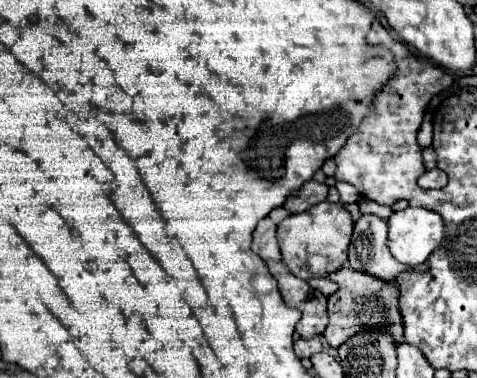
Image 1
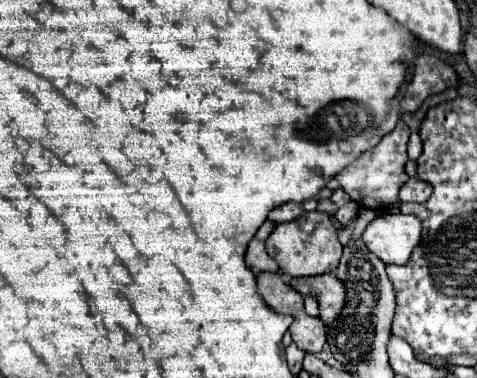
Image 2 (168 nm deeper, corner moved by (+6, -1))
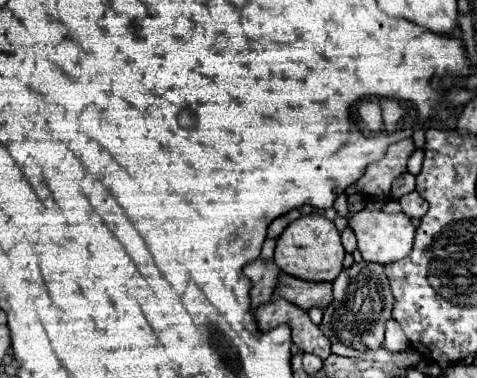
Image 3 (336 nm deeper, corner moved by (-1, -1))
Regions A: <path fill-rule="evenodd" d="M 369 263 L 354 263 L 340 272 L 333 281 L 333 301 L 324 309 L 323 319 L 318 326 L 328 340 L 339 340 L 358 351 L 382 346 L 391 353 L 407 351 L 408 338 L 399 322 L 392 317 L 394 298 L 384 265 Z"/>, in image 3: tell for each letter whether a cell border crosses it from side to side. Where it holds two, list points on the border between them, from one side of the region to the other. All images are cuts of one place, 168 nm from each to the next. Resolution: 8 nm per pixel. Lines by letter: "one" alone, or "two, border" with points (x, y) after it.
A: two, border (392, 317), (384, 324), (383, 345)

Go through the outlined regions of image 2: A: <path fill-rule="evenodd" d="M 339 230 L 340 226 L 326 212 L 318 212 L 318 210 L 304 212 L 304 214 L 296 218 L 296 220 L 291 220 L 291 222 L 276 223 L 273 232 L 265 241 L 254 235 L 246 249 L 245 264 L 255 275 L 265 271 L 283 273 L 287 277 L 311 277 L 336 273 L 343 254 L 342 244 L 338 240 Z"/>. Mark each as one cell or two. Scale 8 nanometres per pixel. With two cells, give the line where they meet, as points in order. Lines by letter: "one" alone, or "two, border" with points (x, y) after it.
A: two, border (265, 241), (265, 250), (277, 264), (279, 271)

